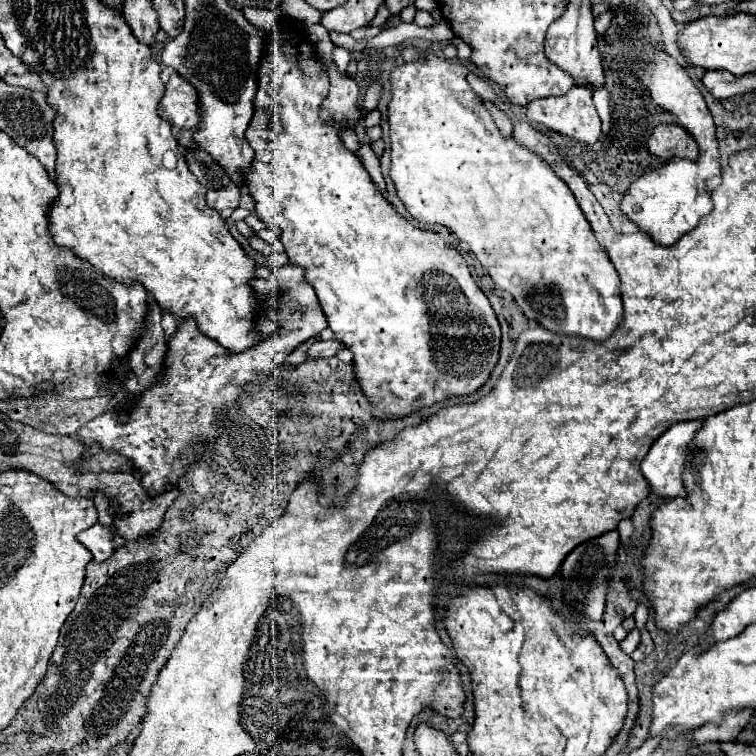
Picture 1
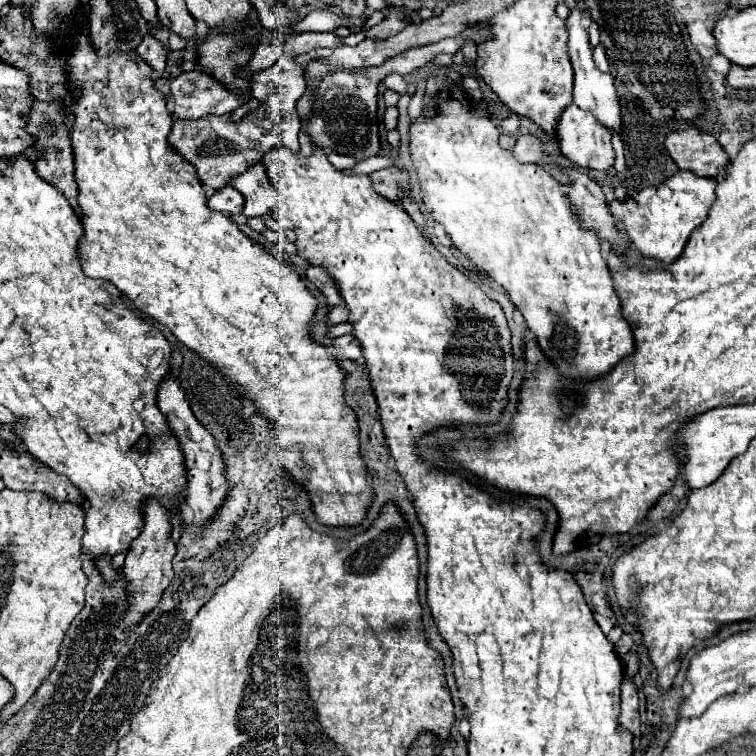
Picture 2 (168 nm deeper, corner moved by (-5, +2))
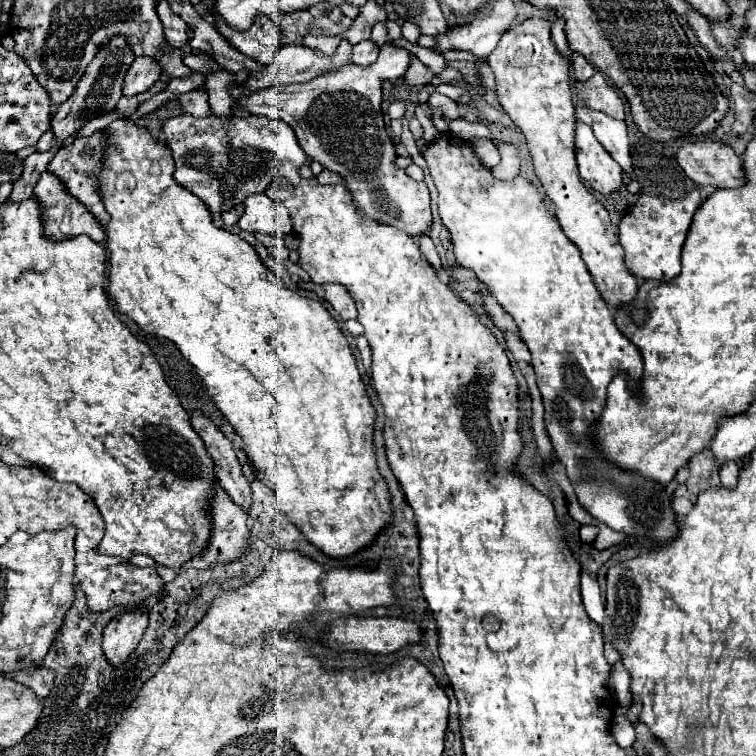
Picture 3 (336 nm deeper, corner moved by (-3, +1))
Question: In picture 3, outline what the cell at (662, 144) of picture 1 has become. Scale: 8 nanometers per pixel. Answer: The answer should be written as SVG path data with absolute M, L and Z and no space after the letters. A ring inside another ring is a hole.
M711 138L683 144L677 152L677 164L697 186L739 188L745 180L743 162L733 148Z

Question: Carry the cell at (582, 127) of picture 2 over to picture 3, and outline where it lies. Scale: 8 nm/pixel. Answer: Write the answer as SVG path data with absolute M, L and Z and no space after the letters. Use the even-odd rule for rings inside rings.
M577 122L575 128L575 154L579 176L589 182L597 192L611 196L623 186L621 166L609 156L609 152L595 138L589 124L585 122Z

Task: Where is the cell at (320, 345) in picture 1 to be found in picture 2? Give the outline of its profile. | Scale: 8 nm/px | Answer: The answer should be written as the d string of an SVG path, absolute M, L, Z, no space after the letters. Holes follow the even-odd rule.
M343 335L343 337L337 337L333 341L333 347L337 353L341 355L347 355L349 361L361 361L363 355L361 355L361 347L359 347L359 341L355 335Z

